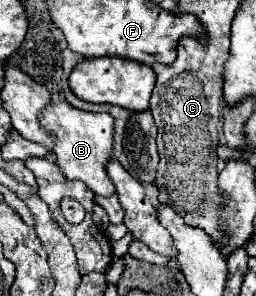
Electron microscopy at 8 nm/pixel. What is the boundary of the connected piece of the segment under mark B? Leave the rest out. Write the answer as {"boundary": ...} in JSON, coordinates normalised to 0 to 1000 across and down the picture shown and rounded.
{"boundary":[[[195,345],[156,399],[156,426],[211,459],[211,527],[234,574],[273,608],[320,608],[367,655],[422,662],[445,655],[453,635],[422,608],[414,547],[438,534],[438,453],[445,453],[445,399],[430,385],[367,385],[289,365],[266,345]]]}

